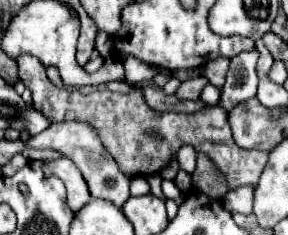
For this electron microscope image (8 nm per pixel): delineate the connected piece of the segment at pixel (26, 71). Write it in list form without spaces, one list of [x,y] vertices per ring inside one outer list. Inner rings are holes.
[[[20,56],[16,58],[20,80],[24,86],[32,92],[32,104],[42,114],[48,114],[54,122],[74,120],[74,122],[88,122],[96,128],[100,134],[102,146],[108,150],[108,154],[116,160],[120,170],[132,176],[152,176],[160,174],[170,160],[178,154],[180,144],[192,146],[196,152],[206,154],[216,170],[224,174],[228,182],[228,190],[236,190],[240,186],[256,186],[258,178],[268,162],[268,154],[260,150],[244,150],[236,146],[230,126],[228,126],[228,112],[220,106],[206,106],[204,110],[198,110],[194,114],[178,114],[178,112],[154,112],[144,102],[140,90],[134,90],[130,94],[116,94],[110,90],[100,90],[92,94],[80,94],[78,90],[70,88],[56,88],[48,76],[46,66],[38,62],[34,56]]]

